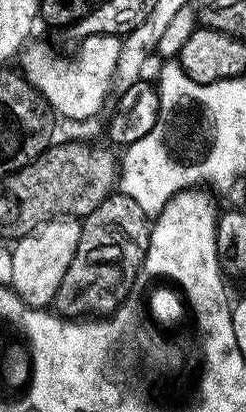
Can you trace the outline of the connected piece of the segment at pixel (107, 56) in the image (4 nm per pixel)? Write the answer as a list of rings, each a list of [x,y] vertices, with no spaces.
[[[98,34],[82,39],[80,46],[83,47],[76,58],[55,54],[53,47],[35,41],[28,41],[18,55],[17,62],[20,62],[18,65],[23,77],[33,84],[37,93],[43,95],[60,119],[72,118],[75,122],[83,122],[86,118],[97,117],[99,109],[107,102],[107,93],[113,90],[117,60],[123,47],[120,35]]]

